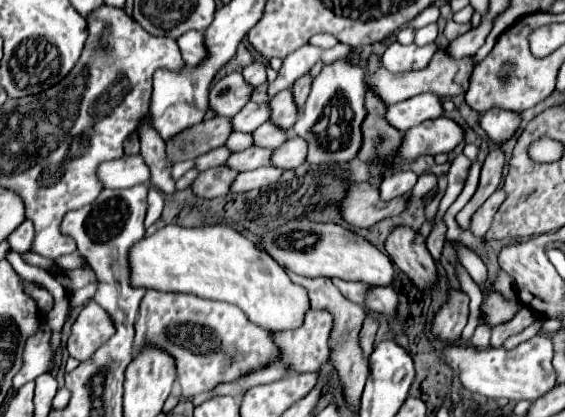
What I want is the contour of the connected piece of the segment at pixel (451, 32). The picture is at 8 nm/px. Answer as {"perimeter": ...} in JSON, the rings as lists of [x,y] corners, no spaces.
{"perimeter":[[[449,21],[447,25],[445,25],[445,37],[451,41],[451,39],[455,39],[455,37],[459,37],[459,35],[463,35],[465,31],[469,31],[469,25],[459,25],[459,23],[455,23],[455,21]]]}

